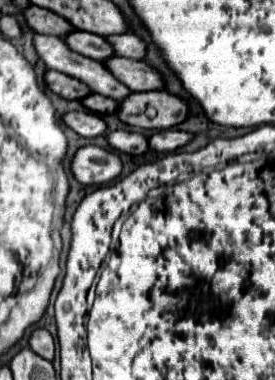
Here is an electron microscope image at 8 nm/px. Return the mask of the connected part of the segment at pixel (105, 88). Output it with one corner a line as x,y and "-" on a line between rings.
36,34
34,46
50,70
60,70
60,72
66,72
68,76
84,80
96,94
114,98
116,102
122,102
124,96
132,94
130,88
126,88
122,82
118,82
112,76
112,72
108,72
104,62
86,58
70,50
62,38

